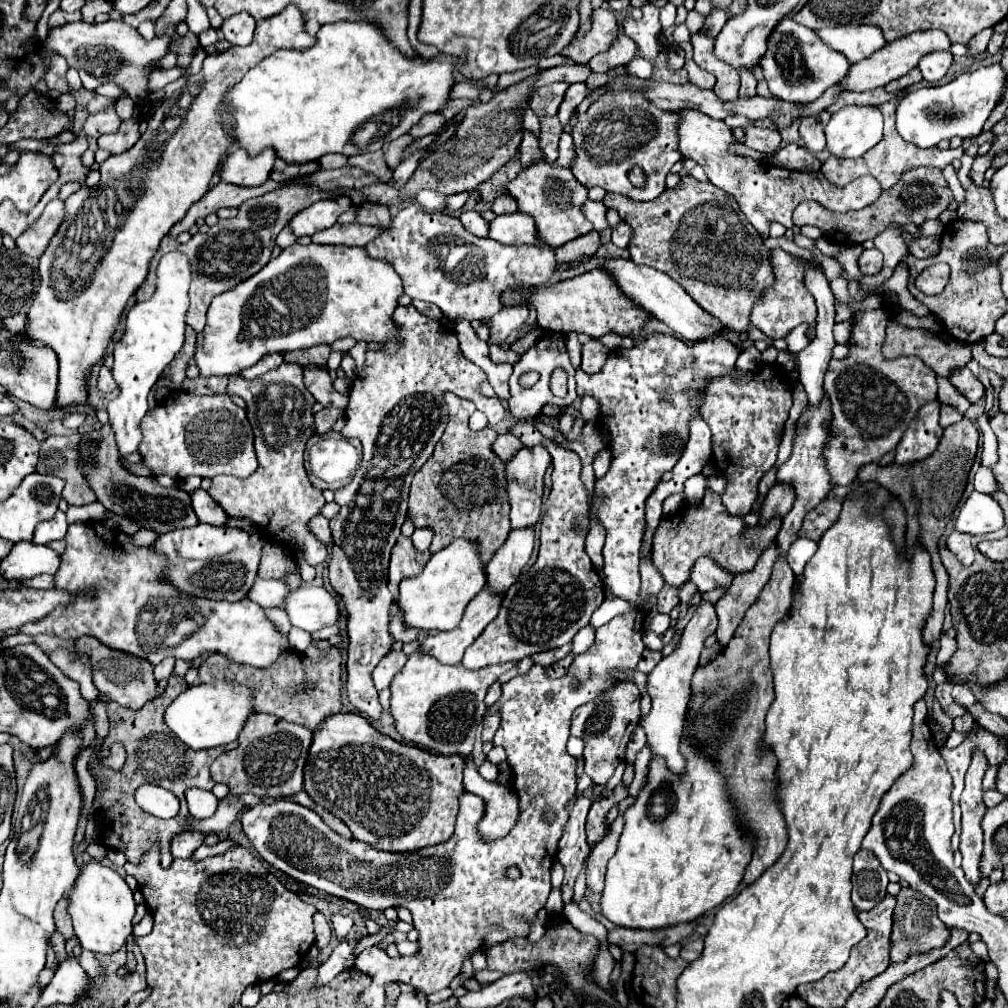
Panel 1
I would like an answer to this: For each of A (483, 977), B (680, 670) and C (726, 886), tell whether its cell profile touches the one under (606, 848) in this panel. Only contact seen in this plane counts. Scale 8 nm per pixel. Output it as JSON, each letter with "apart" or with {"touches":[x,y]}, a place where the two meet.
{"A":"apart","B":"apart","C":{"touches":[614,854]}}

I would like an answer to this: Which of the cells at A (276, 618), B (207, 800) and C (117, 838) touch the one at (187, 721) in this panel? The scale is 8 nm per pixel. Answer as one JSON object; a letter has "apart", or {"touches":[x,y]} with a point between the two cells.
{"A":"apart","B":"apart","C":{"touches":[173,733]}}

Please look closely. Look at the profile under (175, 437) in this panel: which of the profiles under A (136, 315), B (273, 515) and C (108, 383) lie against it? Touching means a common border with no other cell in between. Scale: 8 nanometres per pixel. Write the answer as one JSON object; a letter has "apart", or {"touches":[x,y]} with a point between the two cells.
{"A":{"touches":[141,429]},"B":{"touches":[254,451]},"C":"apart"}

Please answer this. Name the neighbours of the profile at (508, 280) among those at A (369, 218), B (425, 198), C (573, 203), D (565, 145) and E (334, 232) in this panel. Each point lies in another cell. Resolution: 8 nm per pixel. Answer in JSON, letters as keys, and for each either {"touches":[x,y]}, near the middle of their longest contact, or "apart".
{"A":{"touches":[390,225]},"B":{"touches":[428,210]},"C":{"touches":[548,245]},"D":"apart","E":{"touches":[373,239]}}

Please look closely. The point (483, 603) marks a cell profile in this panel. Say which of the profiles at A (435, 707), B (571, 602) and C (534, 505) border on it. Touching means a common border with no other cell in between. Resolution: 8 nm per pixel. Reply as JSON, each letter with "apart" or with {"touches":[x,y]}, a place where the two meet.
{"A":{"touches":[437,659]},"B":{"touches":[482,630]},"C":"apart"}

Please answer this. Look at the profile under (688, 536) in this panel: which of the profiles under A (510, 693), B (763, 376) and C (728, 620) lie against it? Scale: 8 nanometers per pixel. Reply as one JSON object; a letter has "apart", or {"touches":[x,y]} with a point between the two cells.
{"A":{"touches":[652,550]},"B":{"touches":[726,508]},"C":{"touches":[756,561]}}

